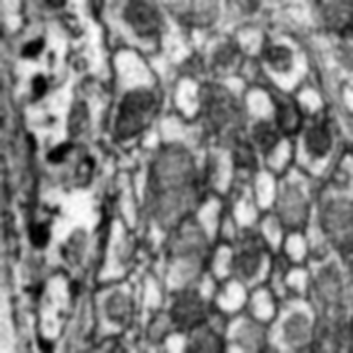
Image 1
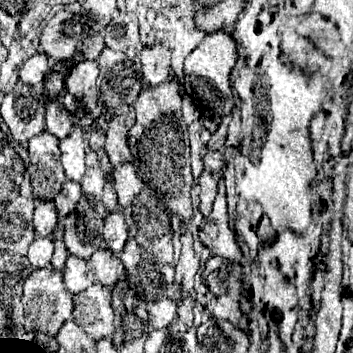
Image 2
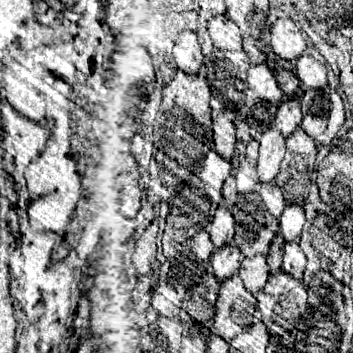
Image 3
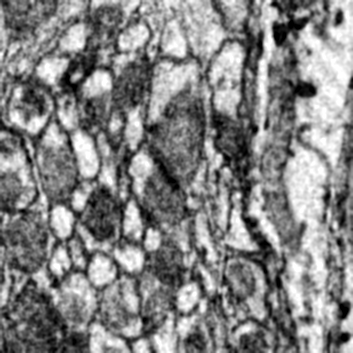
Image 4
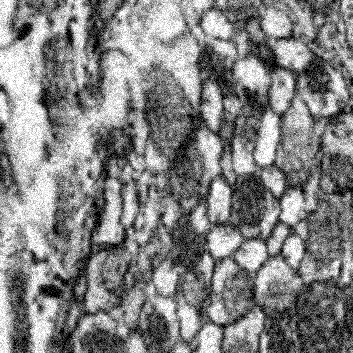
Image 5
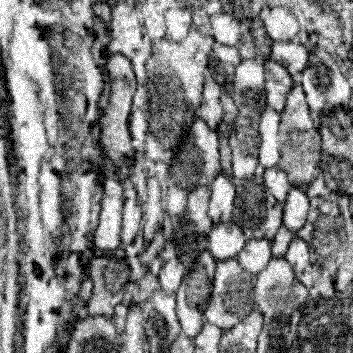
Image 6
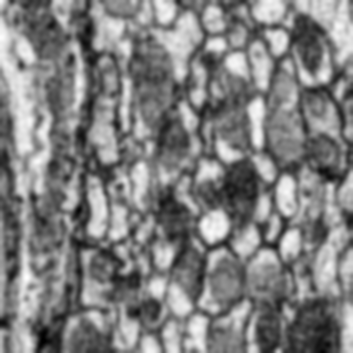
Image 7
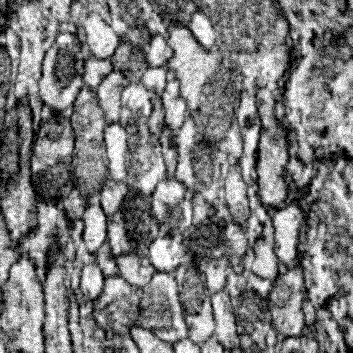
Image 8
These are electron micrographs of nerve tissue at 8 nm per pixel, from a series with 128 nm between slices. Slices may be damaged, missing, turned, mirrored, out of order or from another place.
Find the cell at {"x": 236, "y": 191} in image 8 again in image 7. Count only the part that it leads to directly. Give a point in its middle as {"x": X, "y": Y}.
{"x": 140, "y": 170}

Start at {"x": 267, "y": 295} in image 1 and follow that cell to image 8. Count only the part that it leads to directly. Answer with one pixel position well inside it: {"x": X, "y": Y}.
{"x": 136, "y": 270}

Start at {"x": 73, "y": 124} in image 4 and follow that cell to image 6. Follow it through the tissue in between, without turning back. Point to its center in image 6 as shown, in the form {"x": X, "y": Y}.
{"x": 279, "y": 85}

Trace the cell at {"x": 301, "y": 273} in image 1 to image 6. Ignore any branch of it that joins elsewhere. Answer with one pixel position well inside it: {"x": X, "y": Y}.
{"x": 298, "y": 256}

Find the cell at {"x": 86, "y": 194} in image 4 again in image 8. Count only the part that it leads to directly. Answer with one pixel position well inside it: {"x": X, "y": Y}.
{"x": 111, "y": 194}

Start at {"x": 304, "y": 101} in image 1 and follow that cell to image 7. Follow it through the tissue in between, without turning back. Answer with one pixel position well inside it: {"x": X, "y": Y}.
{"x": 280, "y": 41}

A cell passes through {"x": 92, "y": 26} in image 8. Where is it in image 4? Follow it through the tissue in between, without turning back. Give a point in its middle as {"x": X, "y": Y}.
{"x": 73, "y": 41}

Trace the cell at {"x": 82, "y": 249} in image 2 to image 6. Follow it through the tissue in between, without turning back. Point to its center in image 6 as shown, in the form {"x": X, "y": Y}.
{"x": 259, "y": 215}

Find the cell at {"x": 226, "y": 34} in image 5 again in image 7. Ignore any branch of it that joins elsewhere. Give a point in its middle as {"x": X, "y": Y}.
{"x": 213, "y": 19}

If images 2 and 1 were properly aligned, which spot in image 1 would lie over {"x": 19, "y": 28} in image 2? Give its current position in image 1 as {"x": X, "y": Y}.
{"x": 321, "y": 48}

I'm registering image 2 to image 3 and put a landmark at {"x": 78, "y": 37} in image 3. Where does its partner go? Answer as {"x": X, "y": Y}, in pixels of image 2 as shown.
{"x": 276, "y": 26}

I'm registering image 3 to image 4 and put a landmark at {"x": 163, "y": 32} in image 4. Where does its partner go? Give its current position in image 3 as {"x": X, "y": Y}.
{"x": 189, "y": 24}

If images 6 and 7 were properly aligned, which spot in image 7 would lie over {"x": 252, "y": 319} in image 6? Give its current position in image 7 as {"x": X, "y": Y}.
{"x": 245, "y": 314}

